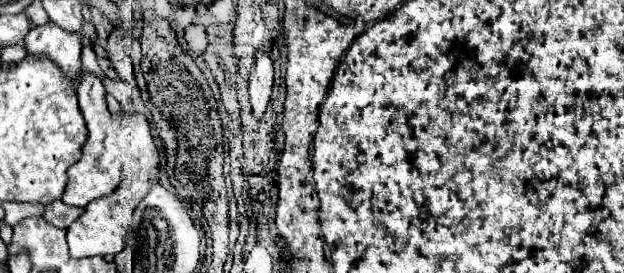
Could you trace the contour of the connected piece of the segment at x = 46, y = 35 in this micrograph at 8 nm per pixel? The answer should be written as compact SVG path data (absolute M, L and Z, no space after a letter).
M50 20L44 26L32 28L24 38L24 42L26 42L28 54L32 56L46 54L68 74L68 78L74 84L78 82L80 68L82 68L80 64L82 40L78 32L68 32Z

